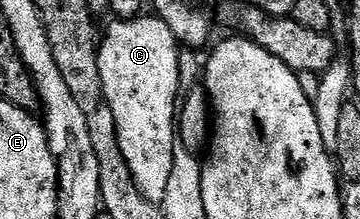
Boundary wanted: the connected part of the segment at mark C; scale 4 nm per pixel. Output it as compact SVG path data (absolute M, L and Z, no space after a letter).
M140 16L137 18L128 18L126 20L112 21L112 26L108 28L107 35L102 35L101 41L97 46L99 56L99 71L101 72L101 84L105 92L105 100L109 104L109 108L113 108L113 120L117 122L117 140L121 144L121 152L125 156L125 160L129 164L129 172L133 176L133 180L140 190L150 202L162 203L165 196L165 187L169 185L169 172L173 172L173 152L175 151L175 143L177 141L177 103L181 98L181 89L179 90L179 53L181 47L179 41L173 36L173 32L169 28L169 24L165 24L165 20L161 20L157 16Z

